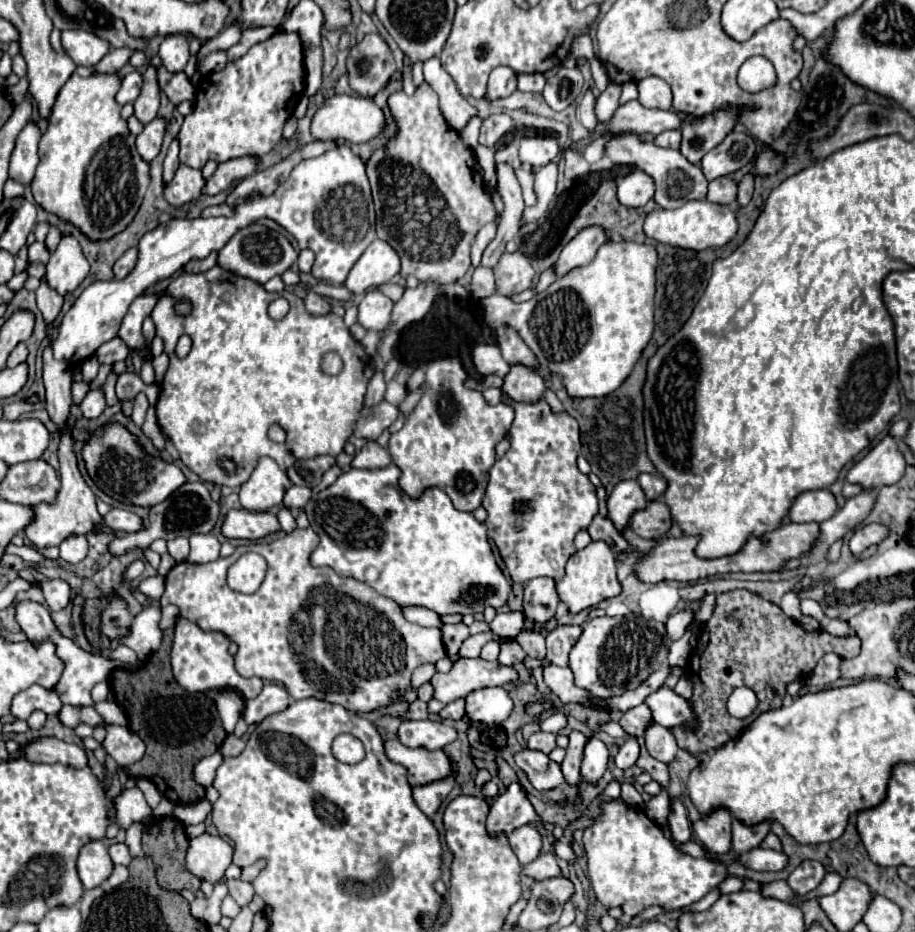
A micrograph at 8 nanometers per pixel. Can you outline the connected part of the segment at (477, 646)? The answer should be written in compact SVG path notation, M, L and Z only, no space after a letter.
M493 632L475 634L475 636L469 636L469 638L463 642L463 646L461 646L461 650L459 650L459 656L465 656L465 658L477 658L479 652L481 652L481 648L483 648L483 644L487 644L489 640L499 640L499 642L503 642L503 638L495 636Z

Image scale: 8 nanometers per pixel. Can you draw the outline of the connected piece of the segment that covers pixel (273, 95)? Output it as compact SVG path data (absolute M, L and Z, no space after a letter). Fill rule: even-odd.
M278 31L265 42L251 46L237 62L229 62L219 72L203 74L195 86L195 108L185 116L177 134L179 162L203 168L207 160L227 162L247 154L263 156L271 152L305 88L301 44L297 33Z

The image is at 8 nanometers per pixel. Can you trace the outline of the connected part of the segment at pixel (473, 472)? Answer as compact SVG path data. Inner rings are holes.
M445 358L427 366L427 392L417 408L405 418L405 426L391 434L389 454L393 464L401 470L399 488L419 498L427 488L441 488L457 510L473 512L481 506L489 470L495 464L495 444L505 438L513 422L513 408L509 404L489 406L481 392L463 386L467 372L459 360Z

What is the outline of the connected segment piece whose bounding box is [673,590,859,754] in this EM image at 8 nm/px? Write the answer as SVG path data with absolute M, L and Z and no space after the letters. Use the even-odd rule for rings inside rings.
M747 590L719 594L715 612L703 630L707 636L689 662L695 682L695 692L689 702L697 712L699 728L697 732L673 728L679 748L691 754L705 754L709 748L725 746L729 740L735 740L761 712L781 708L787 684L793 680L805 680L823 654L835 652L841 658L853 658L859 654L857 636L835 638L823 630L807 632L799 622L785 616L777 604ZM737 686L751 688L759 698L757 710L745 720L737 720L727 712L727 698Z

